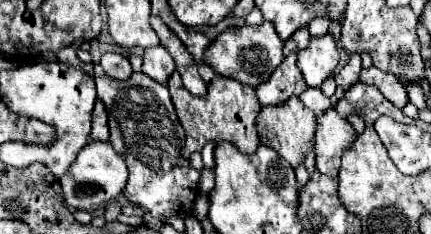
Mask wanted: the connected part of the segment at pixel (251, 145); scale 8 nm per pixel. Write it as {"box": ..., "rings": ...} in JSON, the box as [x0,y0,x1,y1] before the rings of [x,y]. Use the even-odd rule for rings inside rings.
{"box":[168,64,260,158],"rings":[[[208,64],[200,66],[200,76],[204,78],[206,86],[208,86],[208,94],[204,98],[190,94],[178,72],[174,72],[168,80],[168,88],[170,88],[170,96],[172,102],[176,106],[180,124],[186,130],[186,146],[184,146],[184,156],[190,158],[192,152],[200,152],[204,148],[206,142],[230,142],[234,146],[238,146],[240,152],[244,154],[252,154],[258,148],[258,136],[256,136],[256,114],[260,112],[260,102],[256,98],[256,92],[252,86],[240,84],[232,78],[220,76],[216,74]]]}

